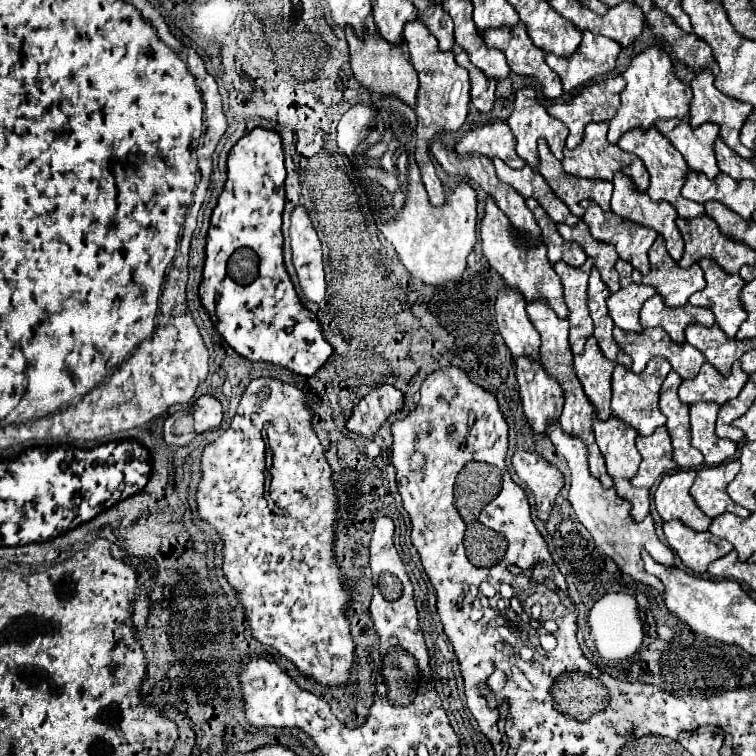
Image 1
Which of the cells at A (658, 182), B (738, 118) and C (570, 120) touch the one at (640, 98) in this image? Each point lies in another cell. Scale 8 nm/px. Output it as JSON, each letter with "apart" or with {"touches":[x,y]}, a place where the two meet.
{"A":{"touches":[634,129]},"B":{"touches":[691,100]},"C":{"touches":[620,98]}}

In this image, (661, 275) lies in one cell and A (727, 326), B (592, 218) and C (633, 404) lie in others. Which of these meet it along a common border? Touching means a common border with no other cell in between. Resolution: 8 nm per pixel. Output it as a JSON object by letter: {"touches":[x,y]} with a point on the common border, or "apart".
{"A":{"touches":[704,280]},"B":{"touches":[648,259]},"C":"apart"}

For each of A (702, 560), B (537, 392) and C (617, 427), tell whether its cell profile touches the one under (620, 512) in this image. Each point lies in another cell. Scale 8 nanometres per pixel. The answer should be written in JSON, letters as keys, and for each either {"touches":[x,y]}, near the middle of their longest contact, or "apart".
{"A":{"touches":[670,548]},"B":{"touches":[549,426]},"C":{"touches":[630,507]}}

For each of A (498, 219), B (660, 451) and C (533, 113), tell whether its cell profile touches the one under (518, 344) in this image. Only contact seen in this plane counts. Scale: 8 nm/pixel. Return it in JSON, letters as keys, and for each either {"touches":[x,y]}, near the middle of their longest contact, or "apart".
{"A":{"touches":[517,291]},"B":"apart","C":"apart"}

